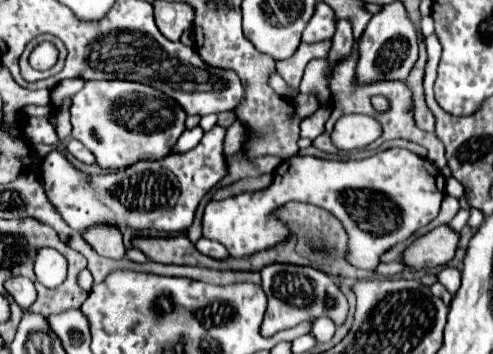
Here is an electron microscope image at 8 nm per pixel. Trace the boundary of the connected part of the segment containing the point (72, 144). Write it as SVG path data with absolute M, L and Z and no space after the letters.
M75 138L69 140L67 152L69 152L73 158L77 158L77 160L81 160L81 162L85 162L85 164L97 164L95 156L93 156L85 146L81 146L81 142L77 142Z

